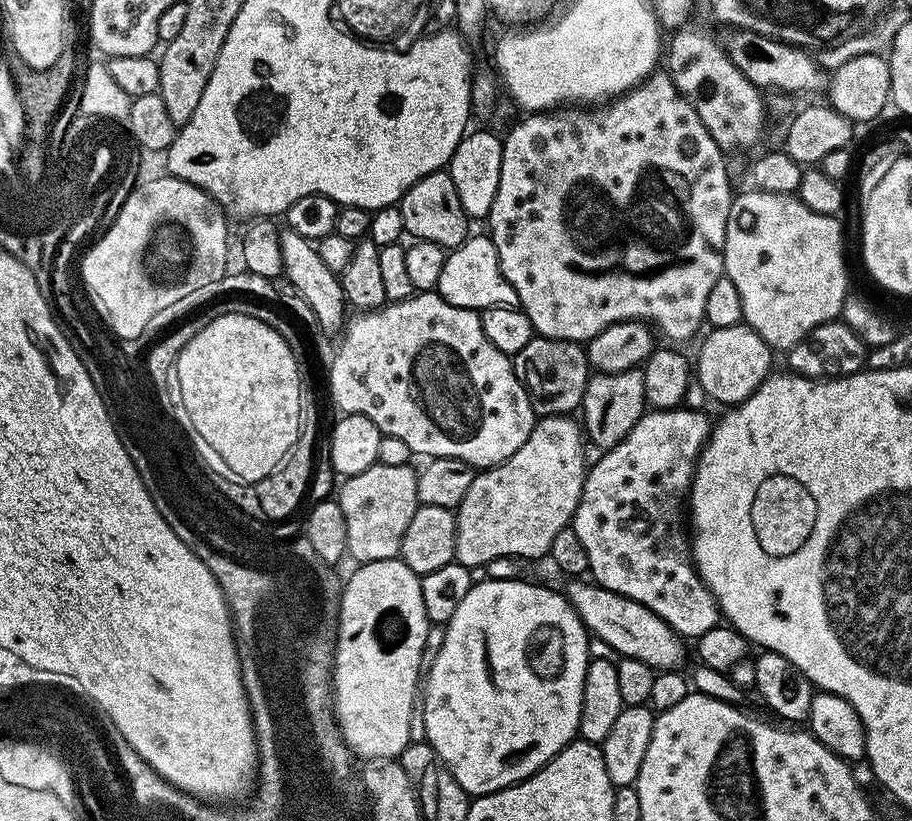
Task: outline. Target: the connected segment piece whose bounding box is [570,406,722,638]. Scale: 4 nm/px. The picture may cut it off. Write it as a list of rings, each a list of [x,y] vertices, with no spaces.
[[[681,406],[675,410],[648,410],[640,417],[639,422],[634,426],[634,430],[630,430],[622,438],[622,442],[618,442],[618,446],[607,449],[603,453],[604,456],[596,465],[587,469],[584,477],[584,489],[582,490],[582,498],[576,507],[576,513],[572,516],[571,530],[577,535],[578,541],[586,550],[586,556],[589,558],[589,568],[591,579],[600,587],[617,592],[627,598],[638,602],[642,606],[646,606],[654,614],[658,614],[658,618],[662,618],[665,622],[678,633],[679,636],[685,638],[699,638],[702,634],[706,634],[706,630],[715,628],[721,619],[722,613],[716,603],[716,598],[712,592],[700,579],[699,572],[696,571],[695,564],[686,562],[676,553],[676,547],[680,544],[680,539],[686,536],[686,501],[690,496],[690,489],[694,479],[694,460],[699,457],[703,447],[708,443],[710,435],[710,420],[703,416],[700,412],[691,412],[688,406]]]

